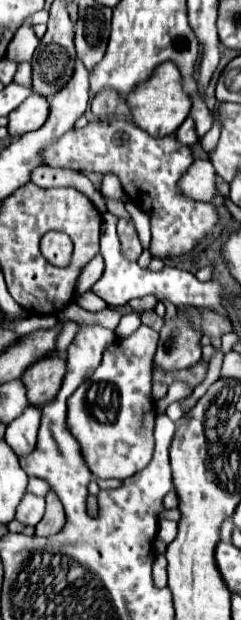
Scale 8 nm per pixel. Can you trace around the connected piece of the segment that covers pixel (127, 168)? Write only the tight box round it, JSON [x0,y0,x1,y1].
[41,119,219,259]

